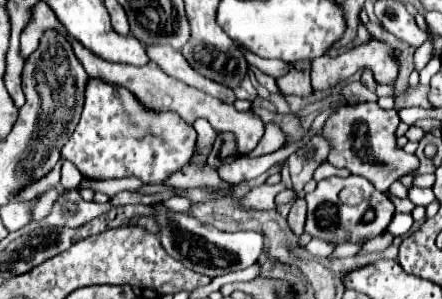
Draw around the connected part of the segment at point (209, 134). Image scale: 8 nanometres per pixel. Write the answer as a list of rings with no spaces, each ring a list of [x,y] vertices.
[[[197,119],[193,124],[197,132],[196,150],[194,156],[201,154],[205,147],[212,147],[217,139],[217,132],[206,119]]]

